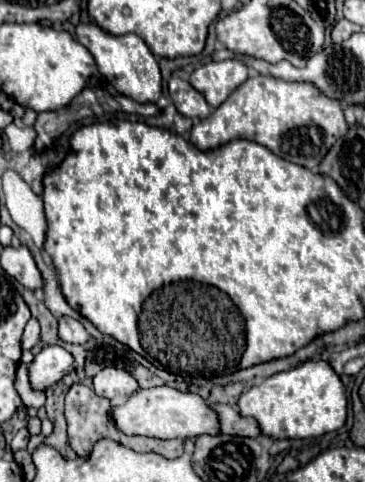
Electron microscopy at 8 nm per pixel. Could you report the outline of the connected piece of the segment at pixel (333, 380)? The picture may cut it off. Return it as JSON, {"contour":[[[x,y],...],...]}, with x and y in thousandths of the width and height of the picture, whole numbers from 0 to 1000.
{"contour":[[[888,747],[833,751],[789,772],[762,772],[729,784],[718,797],[679,805],[652,830],[658,863],[696,867],[712,888],[712,905],[745,913],[811,913],[866,909],[893,896],[926,892],[948,876],[948,817],[932,784]]]}

